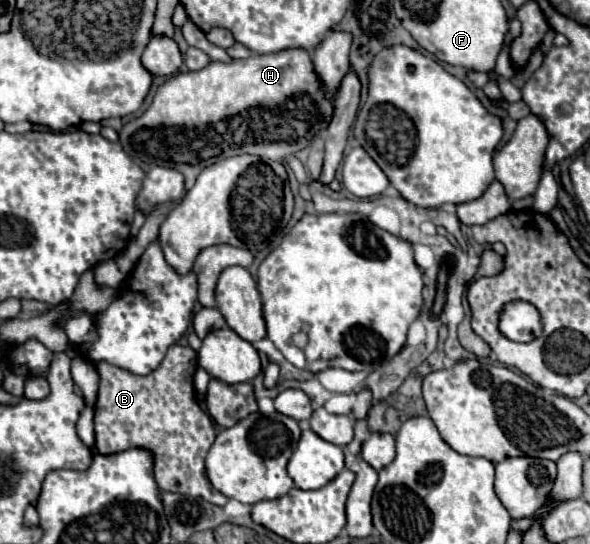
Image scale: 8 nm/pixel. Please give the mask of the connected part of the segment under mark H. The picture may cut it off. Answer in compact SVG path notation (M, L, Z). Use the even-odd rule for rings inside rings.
M284 50L284 52L276 52L276 54L258 54L258 56L250 56L246 60L232 60L230 64L222 64L222 62L210 62L206 68L198 70L198 72L186 72L186 74L176 74L172 76L170 80L166 80L154 94L154 100L150 104L150 108L136 120L128 122L122 126L122 130L118 132L120 136L120 144L122 148L126 150L128 156L132 158L138 158L138 160L144 160L146 164L150 166L162 166L162 158L170 158L170 166L180 170L184 176L186 176L186 182L190 182L194 186L194 178L198 178L198 174L206 168L206 166L212 166L214 162L220 162L224 158L230 158L230 156L238 156L238 154L254 154L254 156L260 156L260 158L266 158L266 160L282 160L290 154L296 154L298 150L306 148L310 144L310 140L314 138L314 134L328 126L330 122L330 116L332 116L332 100L328 102L322 92L320 92L320 84L318 84L318 78L314 74L314 68L312 68L312 60L308 56L306 50Z

